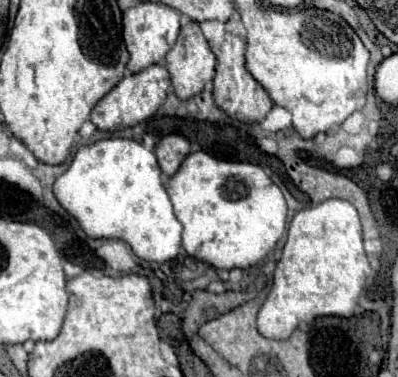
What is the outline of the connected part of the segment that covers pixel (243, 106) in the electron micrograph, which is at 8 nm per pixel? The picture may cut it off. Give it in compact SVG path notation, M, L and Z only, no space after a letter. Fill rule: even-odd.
M225 34L225 40L221 44L213 44L213 52L217 56L217 68L215 68L215 86L213 86L213 98L215 104L227 112L227 116L231 116L233 120L241 120L241 122L261 122L267 112L273 108L273 102L269 98L269 94L265 92L265 88L247 72L245 68L245 40L235 36L235 34Z

